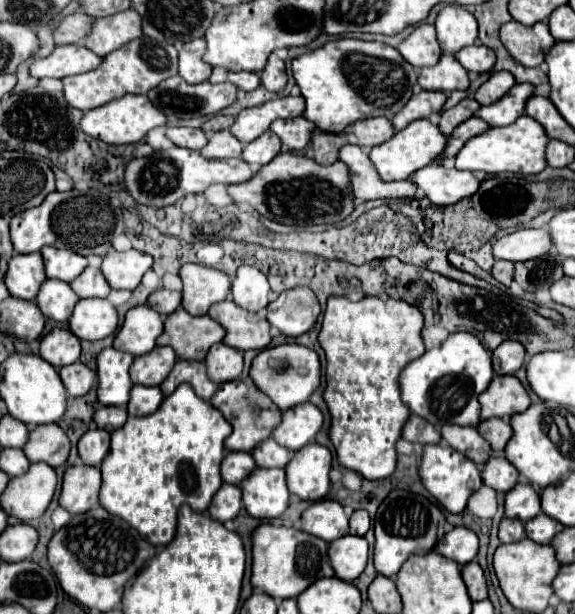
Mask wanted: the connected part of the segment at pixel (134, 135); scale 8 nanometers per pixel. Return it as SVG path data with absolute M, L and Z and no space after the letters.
M125 94L121 98L115 98L103 106L97 106L93 110L87 110L81 118L81 130L87 136L99 138L107 144L131 144L131 142L139 142L151 128L163 126L167 122L167 118L149 102L147 96L139 96L139 94Z

